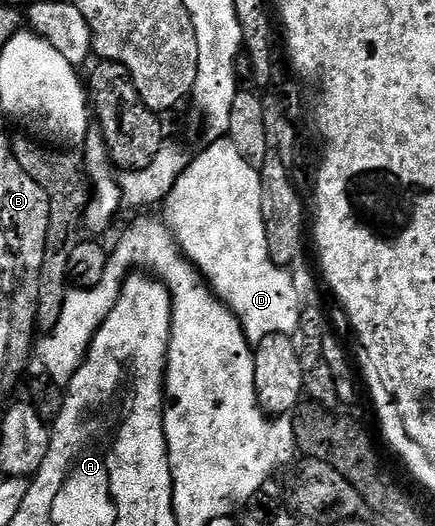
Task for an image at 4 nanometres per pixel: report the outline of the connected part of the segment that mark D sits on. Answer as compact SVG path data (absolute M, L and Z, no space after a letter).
M227 136L212 139L208 145L202 154L192 155L189 166L181 173L179 180L175 180L175 188L171 188L165 198L164 225L172 231L181 253L196 266L209 289L237 317L249 343L256 344L272 333L296 335L301 325L303 301L297 295L297 286L289 275L290 271L275 264L267 248L261 171L243 160L239 148L235 148L235 144Z

